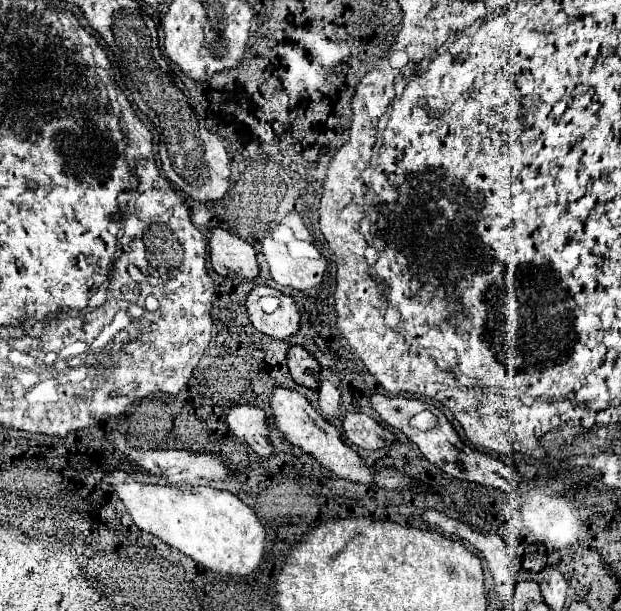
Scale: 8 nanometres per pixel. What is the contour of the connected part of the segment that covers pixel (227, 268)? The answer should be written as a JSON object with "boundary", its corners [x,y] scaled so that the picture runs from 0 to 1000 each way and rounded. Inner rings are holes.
{"boundary":[[[353,370],[340,373],[337,416],[340,416],[343,442],[356,452],[398,455],[398,458],[417,452],[417,435],[411,426],[407,403],[398,393]]]}

